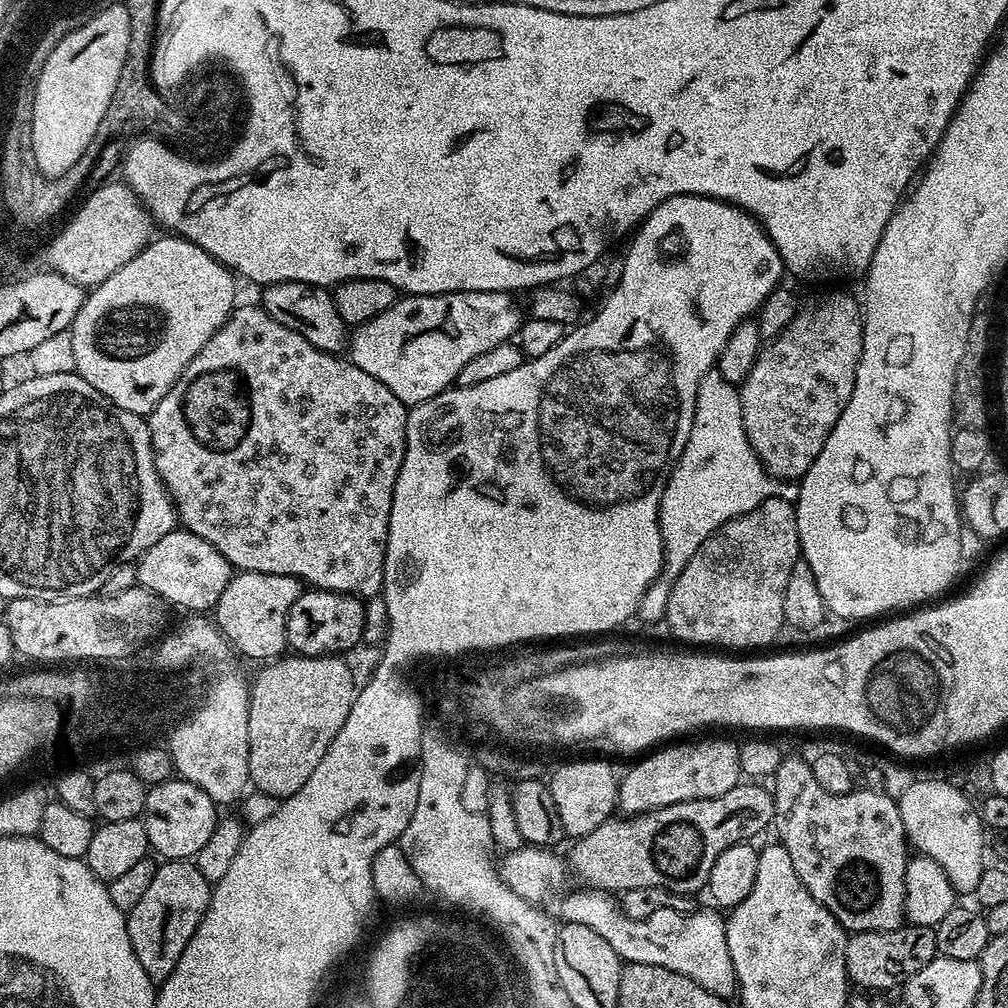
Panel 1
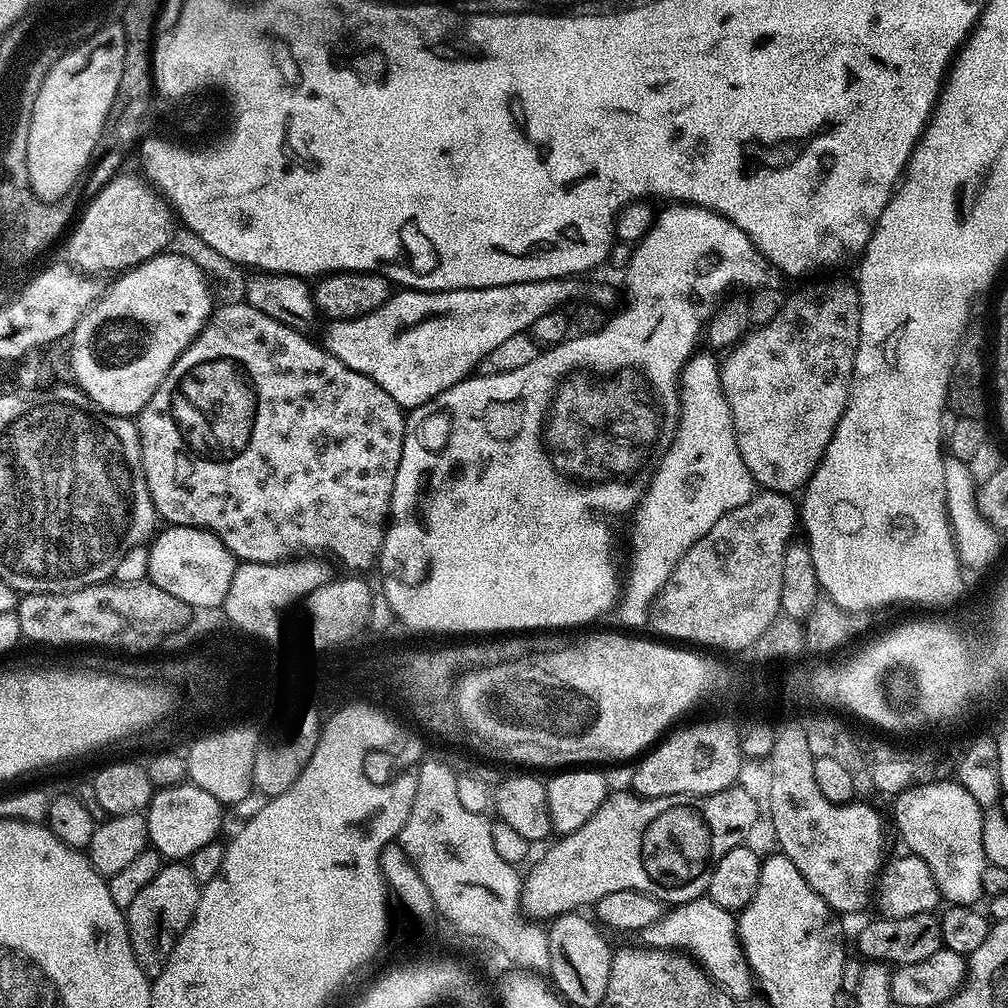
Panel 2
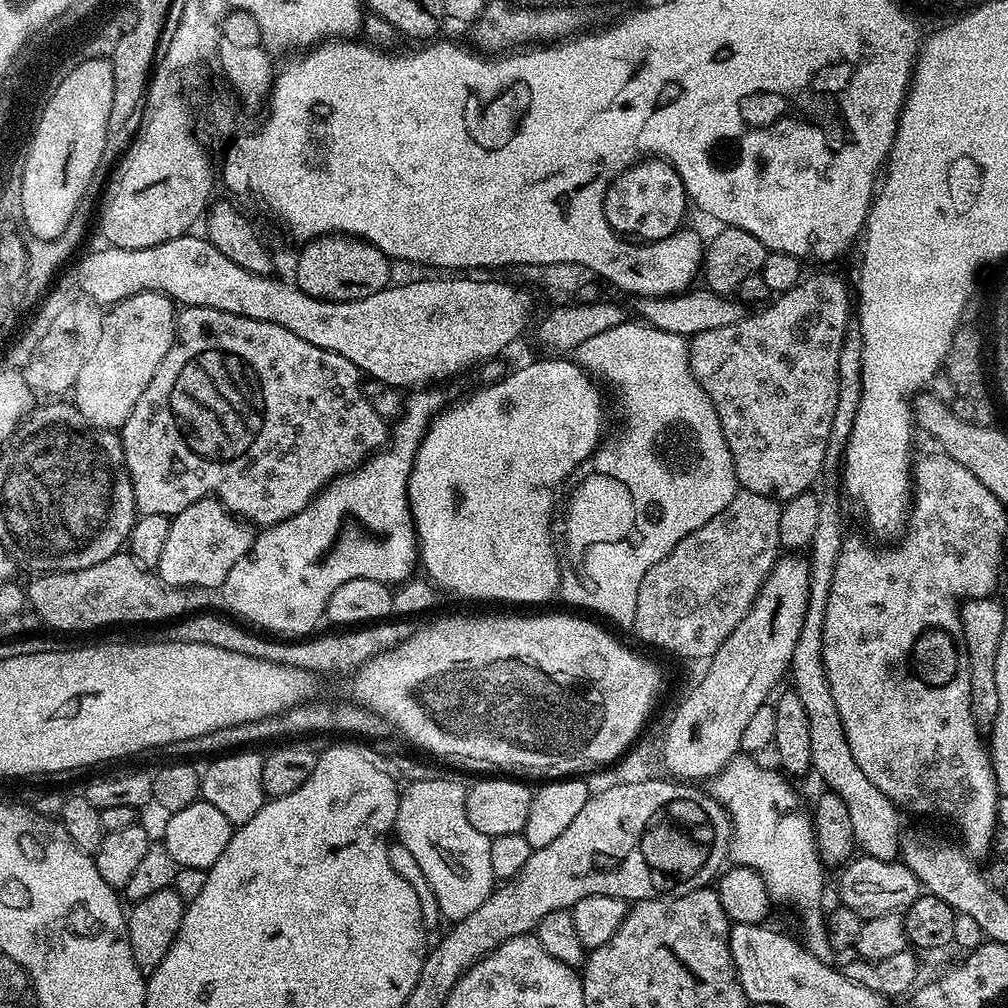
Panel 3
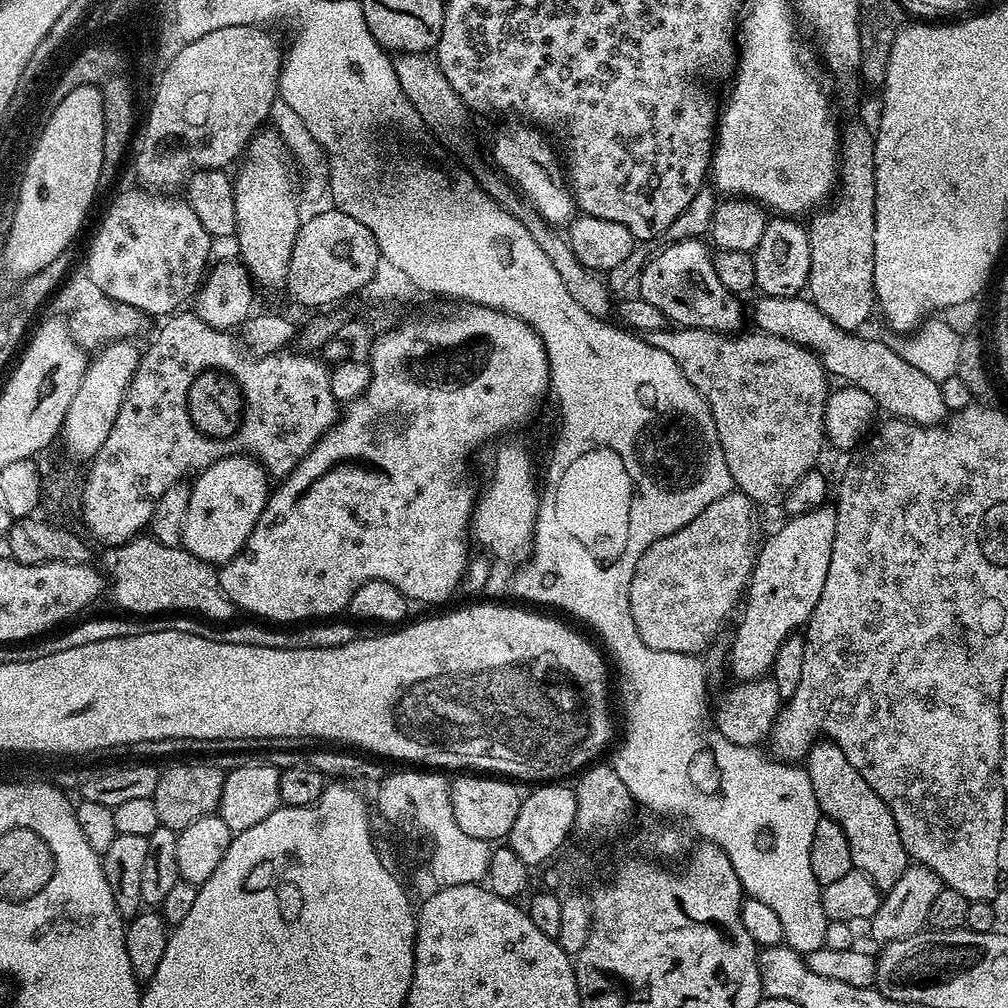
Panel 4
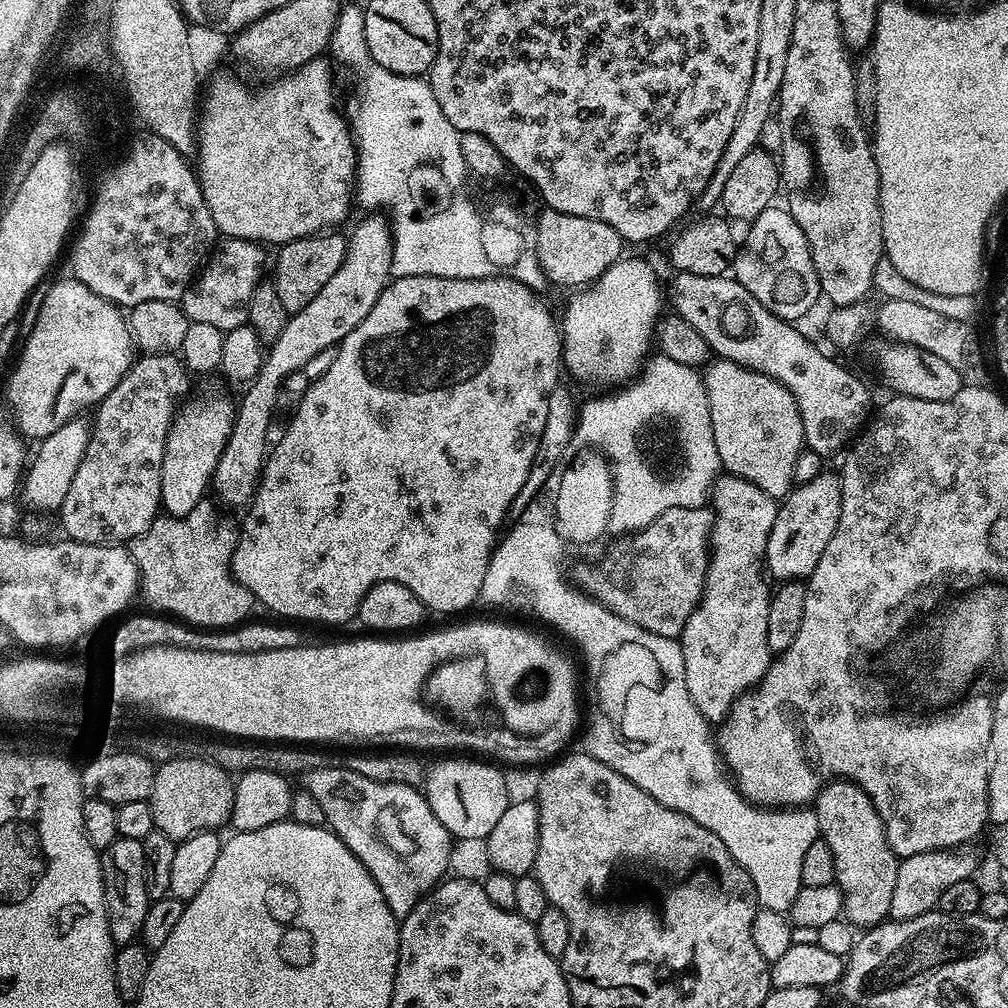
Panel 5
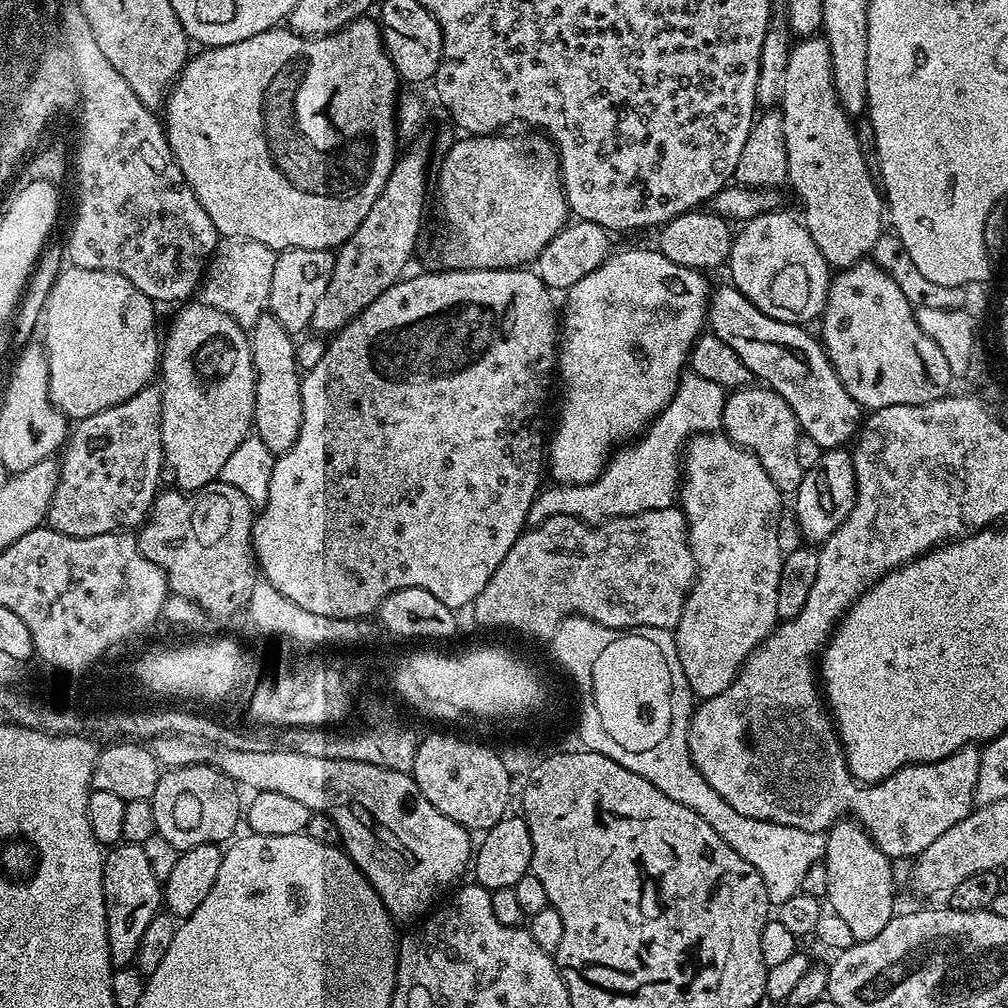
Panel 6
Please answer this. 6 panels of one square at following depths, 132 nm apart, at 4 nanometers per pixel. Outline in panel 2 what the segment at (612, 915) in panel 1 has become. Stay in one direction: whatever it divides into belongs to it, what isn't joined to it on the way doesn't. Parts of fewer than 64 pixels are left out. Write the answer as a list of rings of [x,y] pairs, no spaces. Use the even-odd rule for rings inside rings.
[[[701,898],[675,905],[661,920],[653,919],[644,929],[642,938],[655,948],[679,948],[692,953],[700,966],[737,1002],[743,1002],[752,992],[754,975],[740,945],[738,920],[733,913],[713,900]]]

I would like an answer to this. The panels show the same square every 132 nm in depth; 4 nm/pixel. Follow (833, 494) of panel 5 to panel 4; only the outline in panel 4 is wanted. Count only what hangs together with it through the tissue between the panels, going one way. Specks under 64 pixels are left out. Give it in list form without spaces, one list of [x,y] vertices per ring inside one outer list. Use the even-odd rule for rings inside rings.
[[[823,506],[810,510],[806,514],[788,516],[785,524],[763,545],[759,545],[752,565],[752,576],[748,580],[746,600],[748,605],[740,616],[740,625],[736,628],[736,637],[732,640],[732,649],[728,652],[728,664],[732,672],[741,681],[759,680],[771,669],[780,644],[793,629],[800,630],[807,625],[814,606],[826,586],[826,570],[830,570],[830,550],[836,533],[836,510],[832,506]]]

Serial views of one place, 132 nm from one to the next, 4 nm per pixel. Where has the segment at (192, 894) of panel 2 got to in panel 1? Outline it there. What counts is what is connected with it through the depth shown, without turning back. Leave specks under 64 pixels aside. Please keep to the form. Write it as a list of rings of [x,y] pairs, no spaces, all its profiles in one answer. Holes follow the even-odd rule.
[[[170,860],[157,867],[145,896],[132,912],[127,913],[130,946],[134,946],[134,954],[138,962],[142,962],[142,970],[146,970],[153,982],[170,978],[174,966],[178,966],[182,952],[186,950],[190,938],[194,938],[206,914],[212,890],[213,885],[199,872],[195,863]]]

